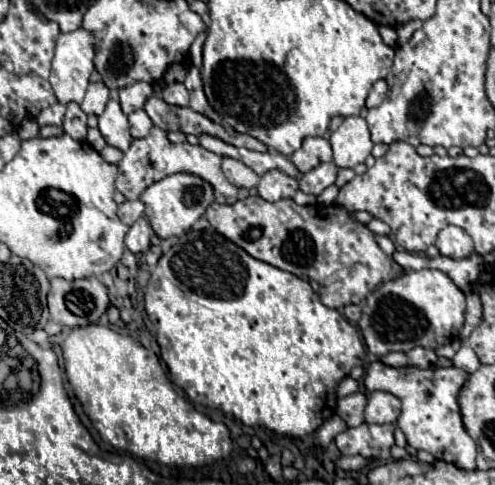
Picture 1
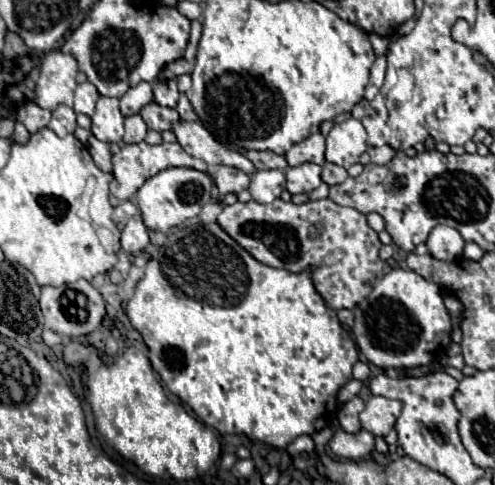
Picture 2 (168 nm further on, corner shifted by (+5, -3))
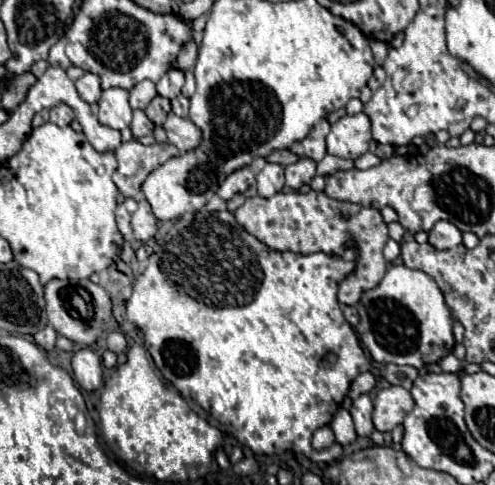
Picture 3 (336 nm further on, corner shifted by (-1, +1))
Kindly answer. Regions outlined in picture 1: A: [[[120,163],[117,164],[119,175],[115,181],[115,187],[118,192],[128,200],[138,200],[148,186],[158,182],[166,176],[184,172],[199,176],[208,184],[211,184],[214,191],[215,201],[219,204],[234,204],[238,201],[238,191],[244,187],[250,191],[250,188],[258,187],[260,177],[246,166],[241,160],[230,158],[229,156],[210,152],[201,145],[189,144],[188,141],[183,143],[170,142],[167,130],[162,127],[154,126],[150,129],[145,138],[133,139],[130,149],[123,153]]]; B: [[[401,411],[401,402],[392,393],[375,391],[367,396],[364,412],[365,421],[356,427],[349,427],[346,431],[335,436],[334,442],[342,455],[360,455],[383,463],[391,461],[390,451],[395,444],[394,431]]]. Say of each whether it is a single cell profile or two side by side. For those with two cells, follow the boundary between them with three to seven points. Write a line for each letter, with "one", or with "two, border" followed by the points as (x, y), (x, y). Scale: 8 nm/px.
A: two, border (223, 157), (220, 162), (221, 170), (238, 189)
B: two, border (364, 421), (368, 423), (393, 422), (395, 424)

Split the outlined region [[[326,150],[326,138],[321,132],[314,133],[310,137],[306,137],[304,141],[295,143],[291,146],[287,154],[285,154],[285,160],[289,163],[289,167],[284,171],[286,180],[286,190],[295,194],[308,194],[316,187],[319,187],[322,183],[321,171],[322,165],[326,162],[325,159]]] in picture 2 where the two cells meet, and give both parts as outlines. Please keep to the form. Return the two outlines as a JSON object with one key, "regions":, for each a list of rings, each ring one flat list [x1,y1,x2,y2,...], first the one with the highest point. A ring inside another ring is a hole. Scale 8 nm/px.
{"regions":[[[317,132,310,137,306,137,304,141,291,146,284,157,290,167,307,162,322,166,326,162,325,150,326,138,321,132]],[[307,162,295,167,288,167,284,171,286,190,295,194,308,194,322,183,322,166]]]}

